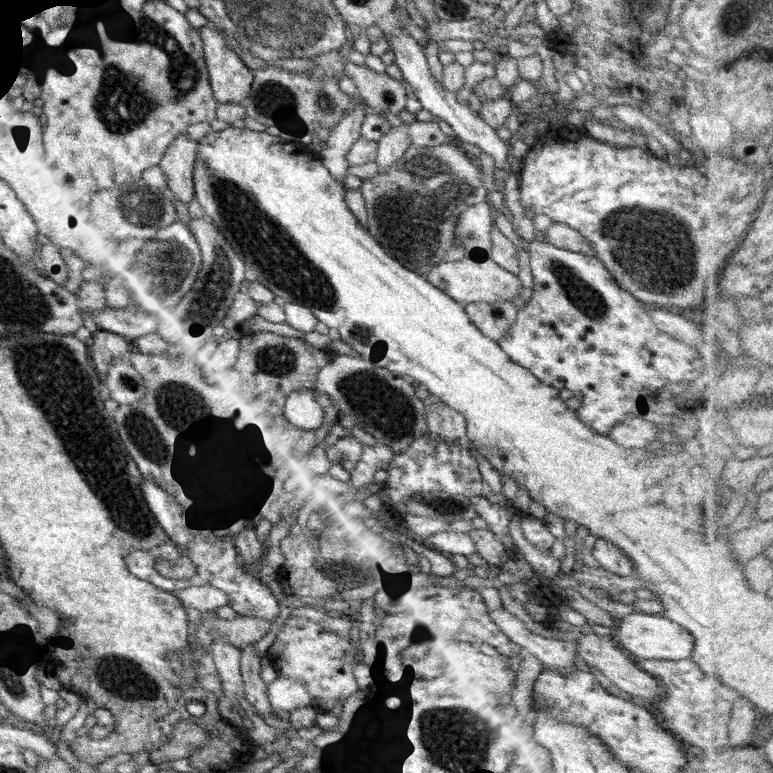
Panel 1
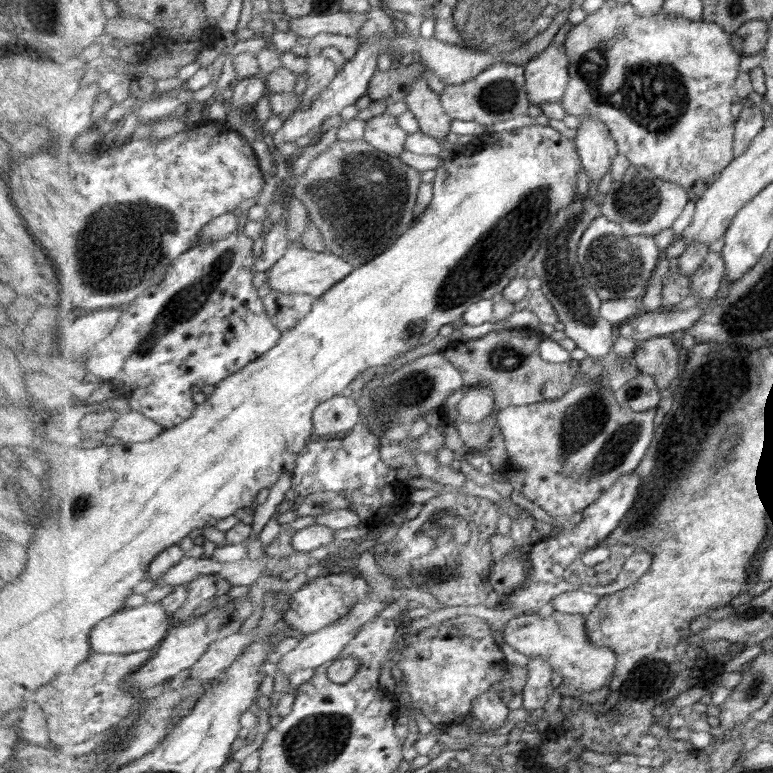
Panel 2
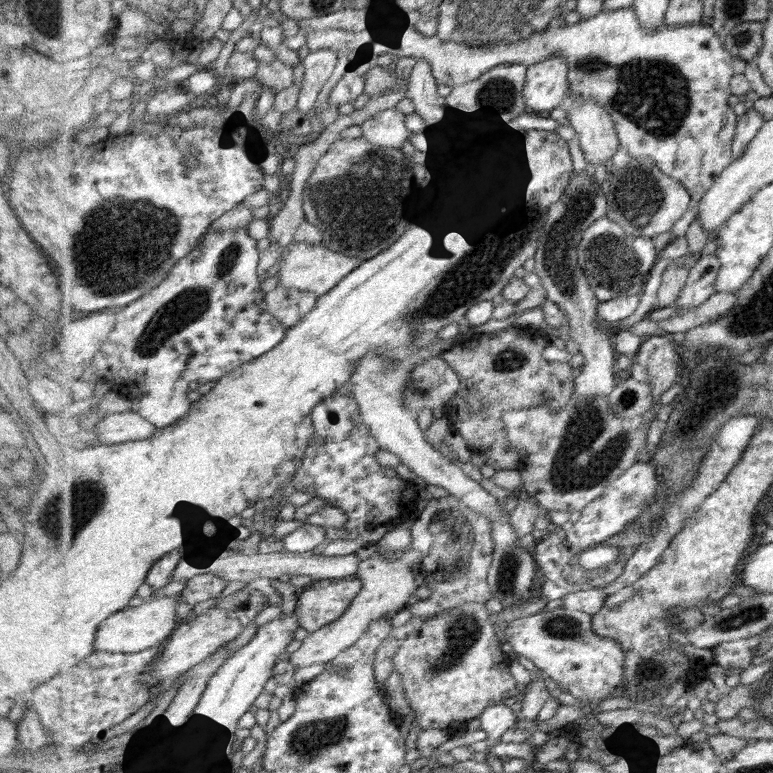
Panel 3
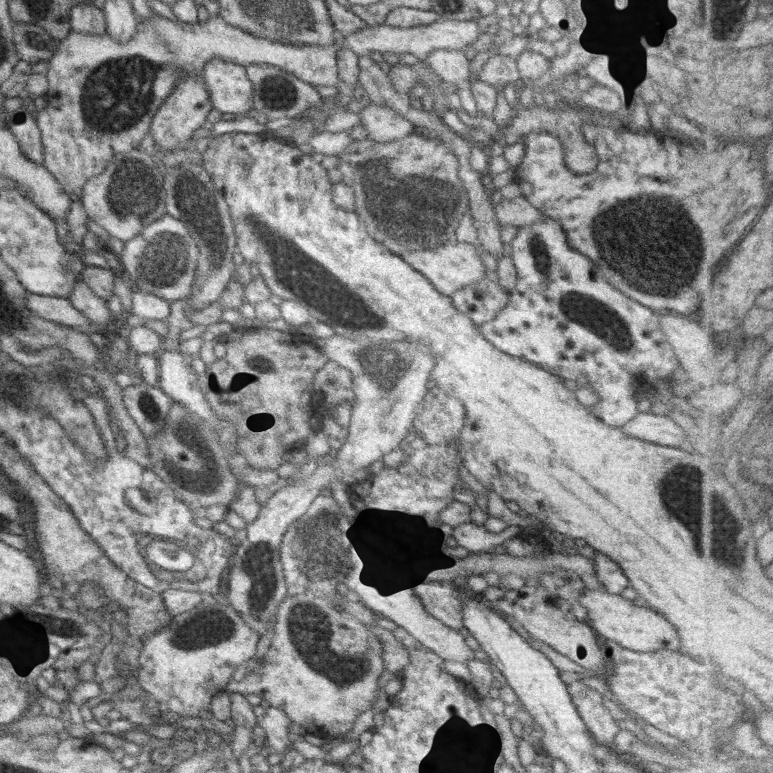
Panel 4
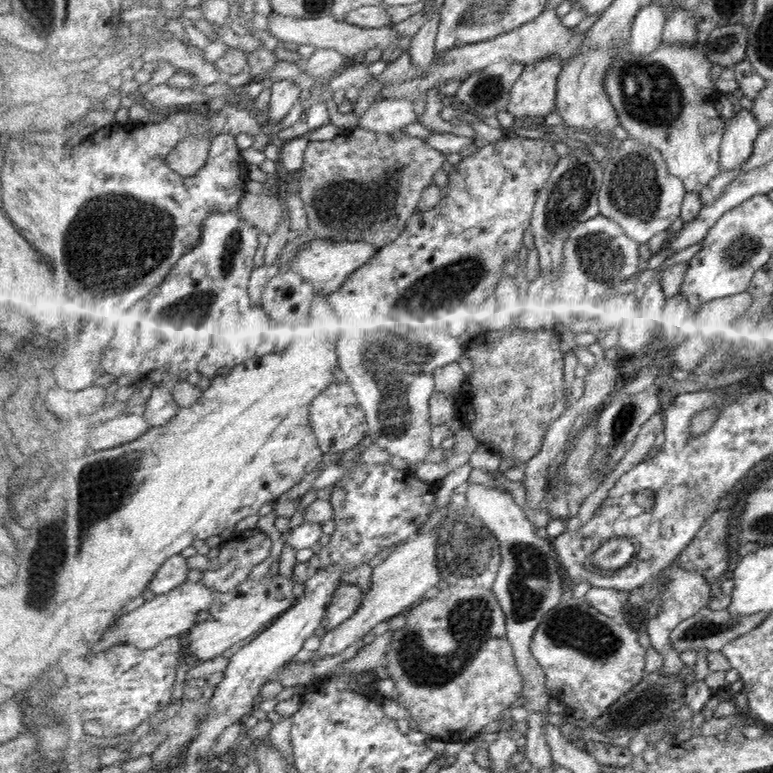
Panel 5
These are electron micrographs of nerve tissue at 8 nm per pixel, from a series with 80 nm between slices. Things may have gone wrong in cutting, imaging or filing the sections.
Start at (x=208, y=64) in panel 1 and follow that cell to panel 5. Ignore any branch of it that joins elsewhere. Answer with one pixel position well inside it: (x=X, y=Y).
(x=536, y=95)

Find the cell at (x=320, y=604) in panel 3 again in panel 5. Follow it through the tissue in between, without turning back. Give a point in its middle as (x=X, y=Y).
(x=345, y=602)

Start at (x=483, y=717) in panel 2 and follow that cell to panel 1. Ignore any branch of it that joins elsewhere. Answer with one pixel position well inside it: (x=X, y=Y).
(x=285, y=694)

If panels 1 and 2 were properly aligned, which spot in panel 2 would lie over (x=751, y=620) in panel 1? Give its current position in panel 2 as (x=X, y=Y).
(x=25, y=615)

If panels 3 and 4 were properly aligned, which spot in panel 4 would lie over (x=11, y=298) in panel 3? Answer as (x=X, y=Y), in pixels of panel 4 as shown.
(x=761, y=298)

